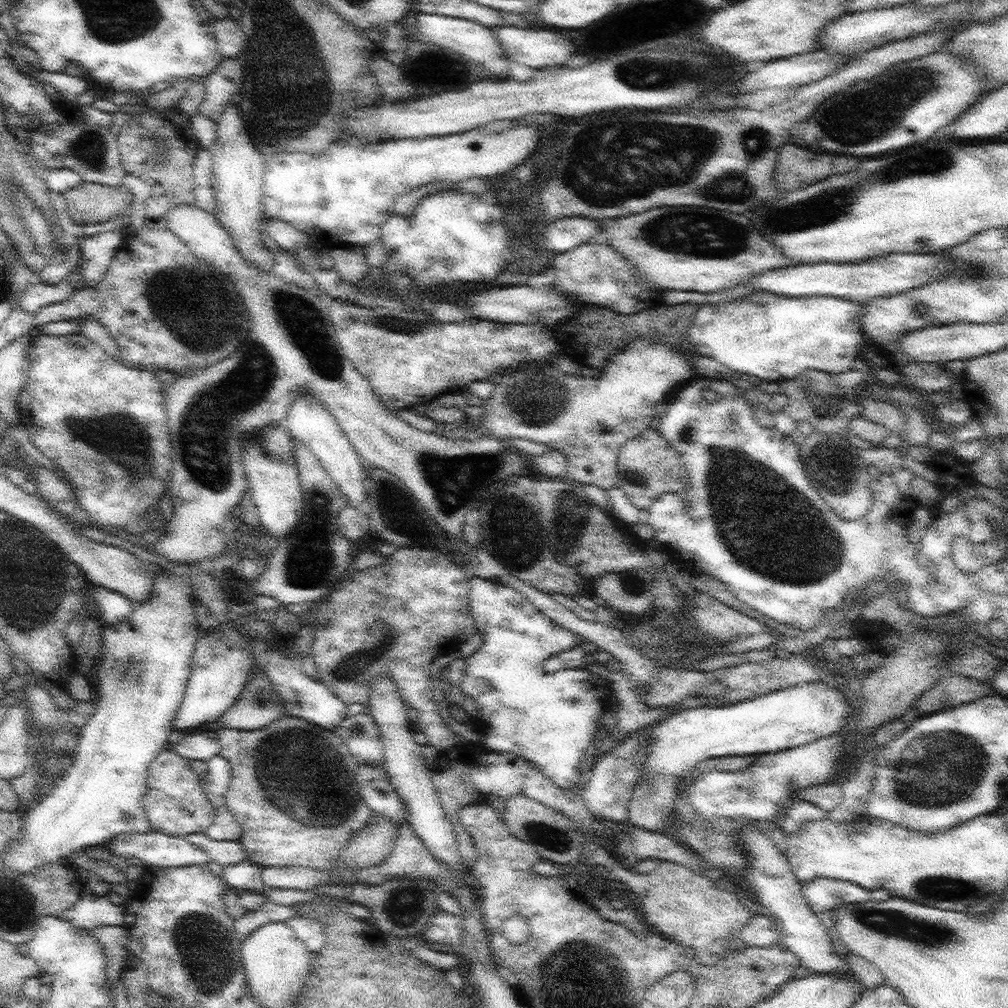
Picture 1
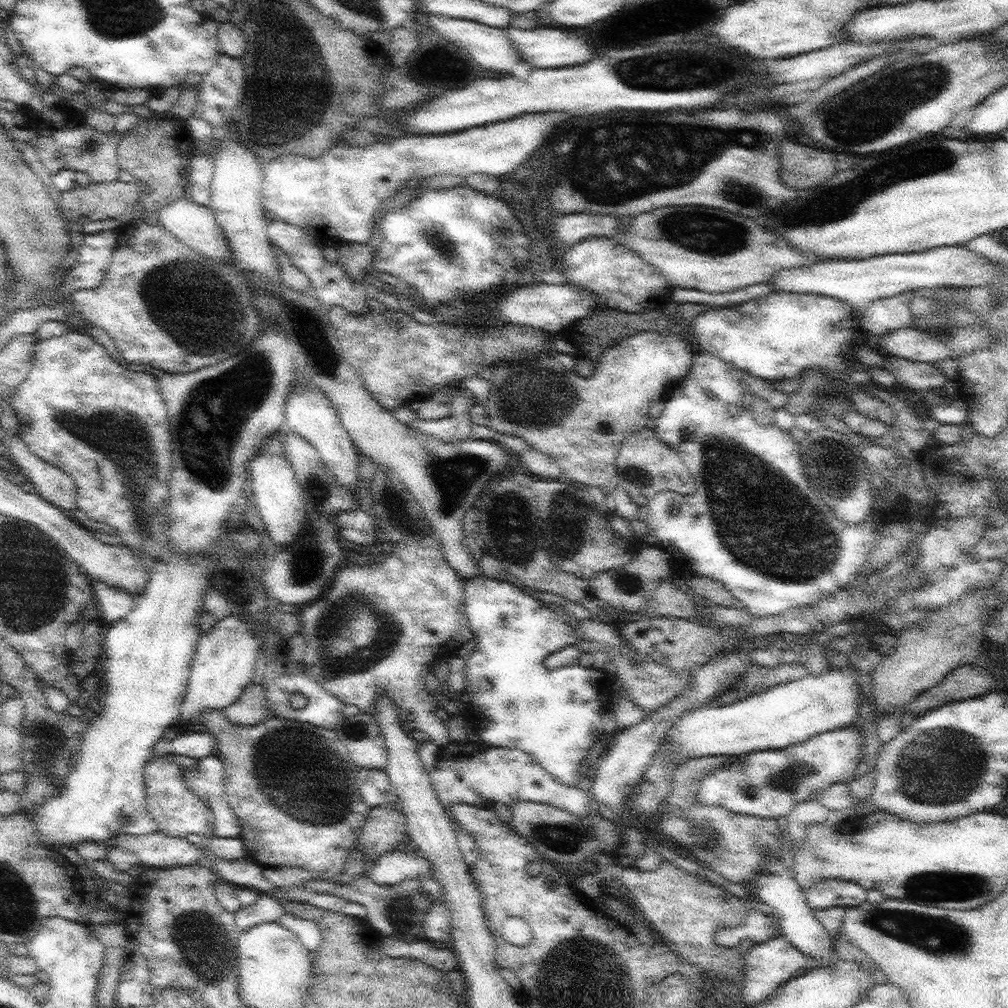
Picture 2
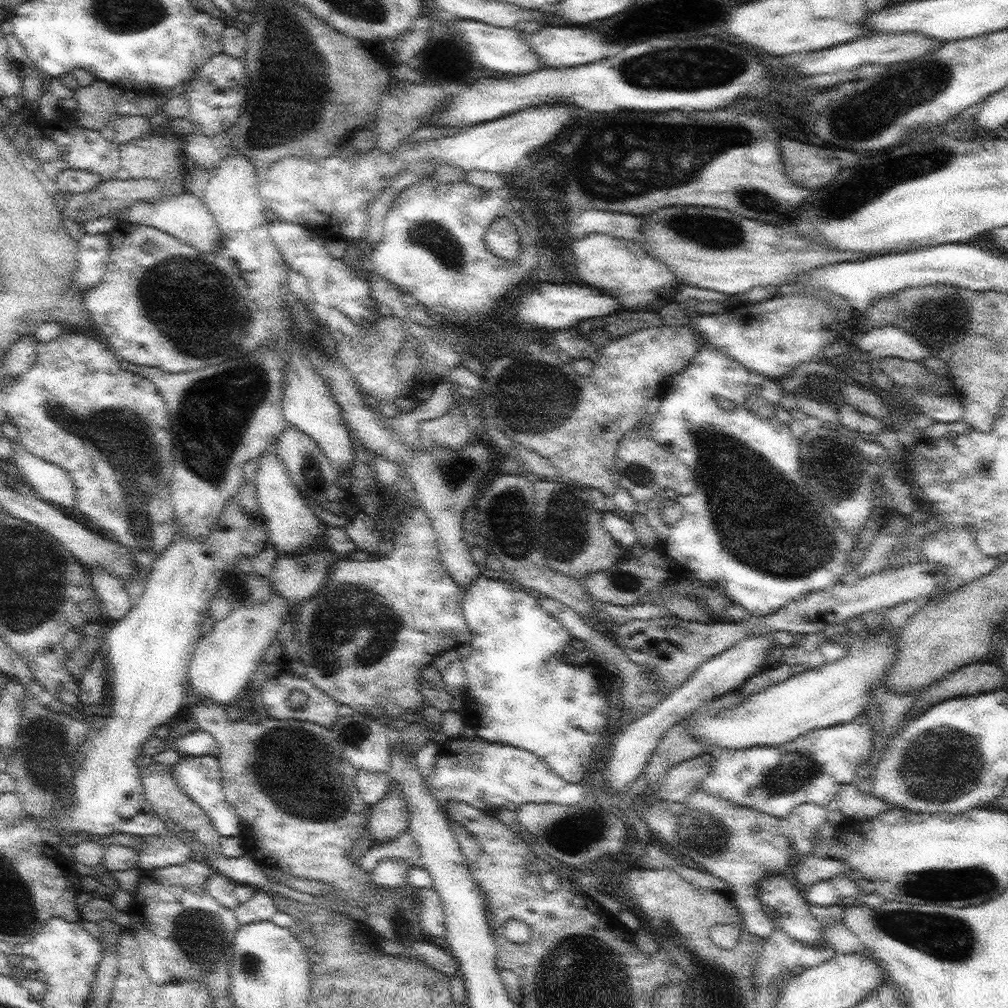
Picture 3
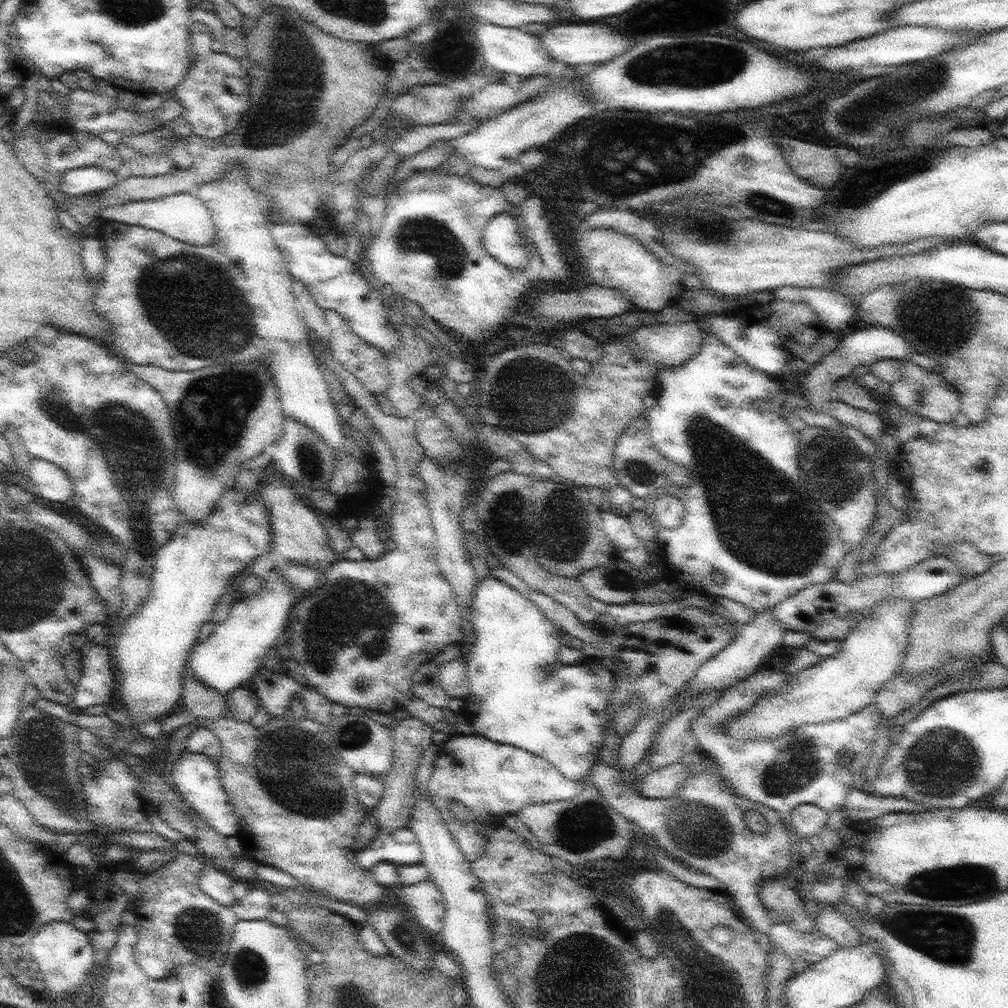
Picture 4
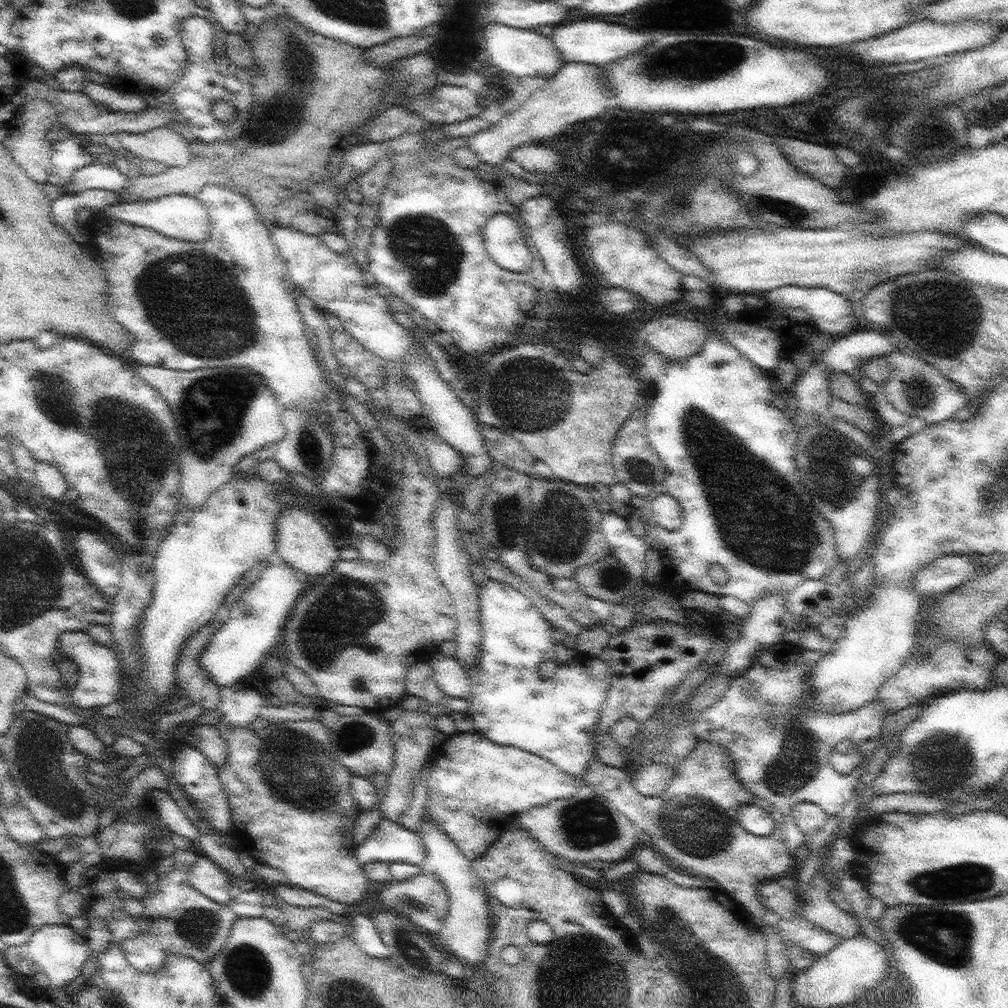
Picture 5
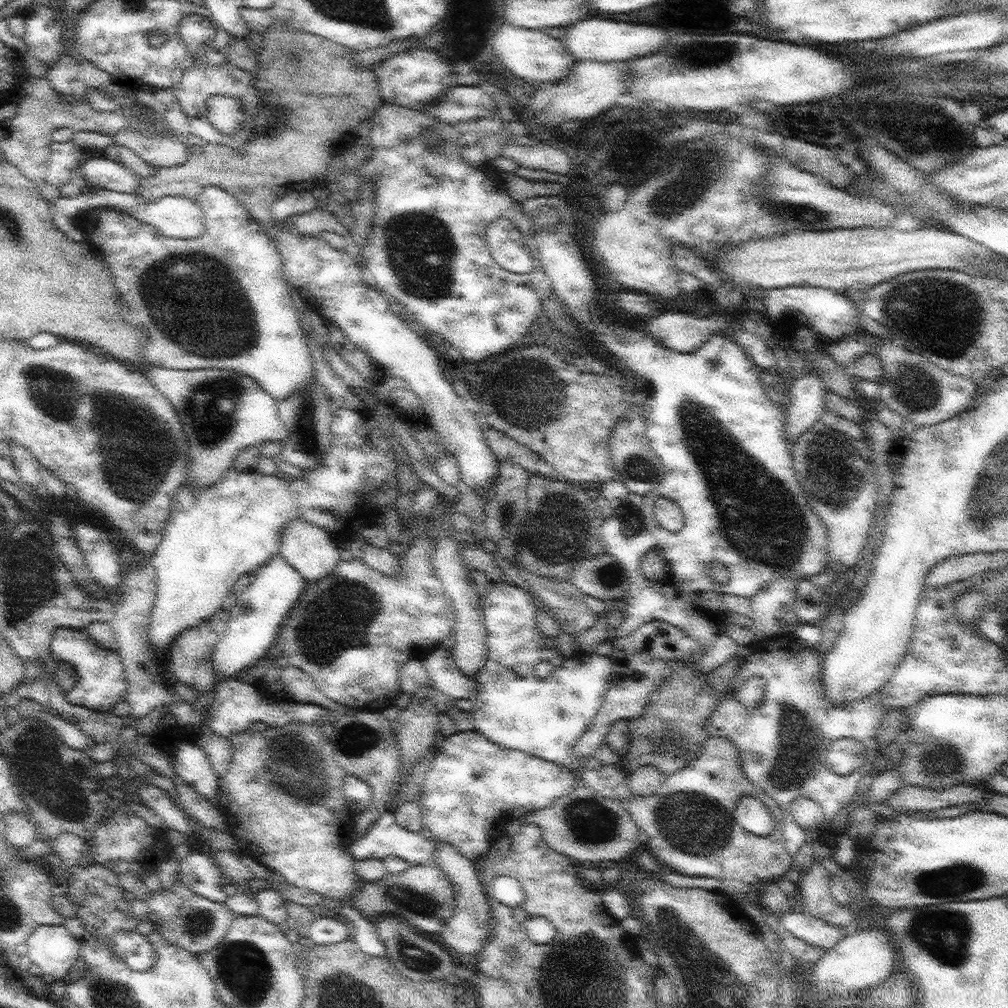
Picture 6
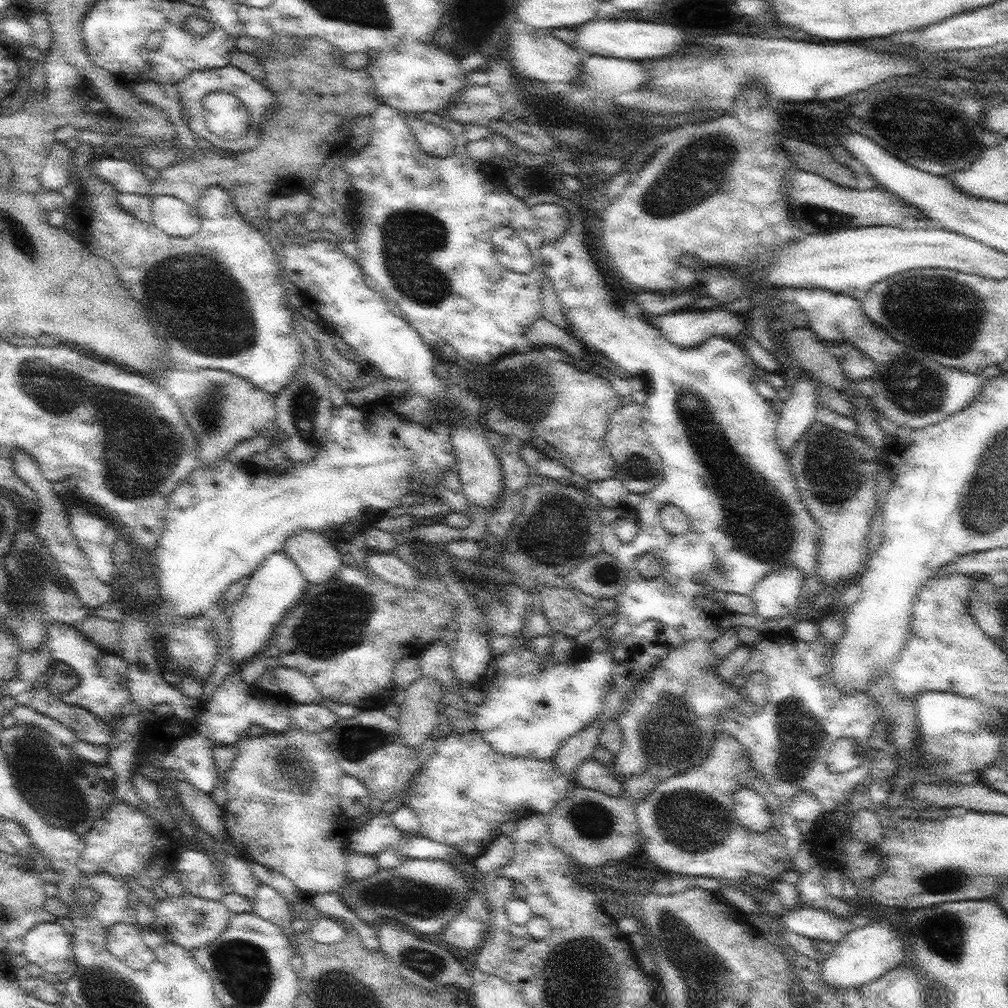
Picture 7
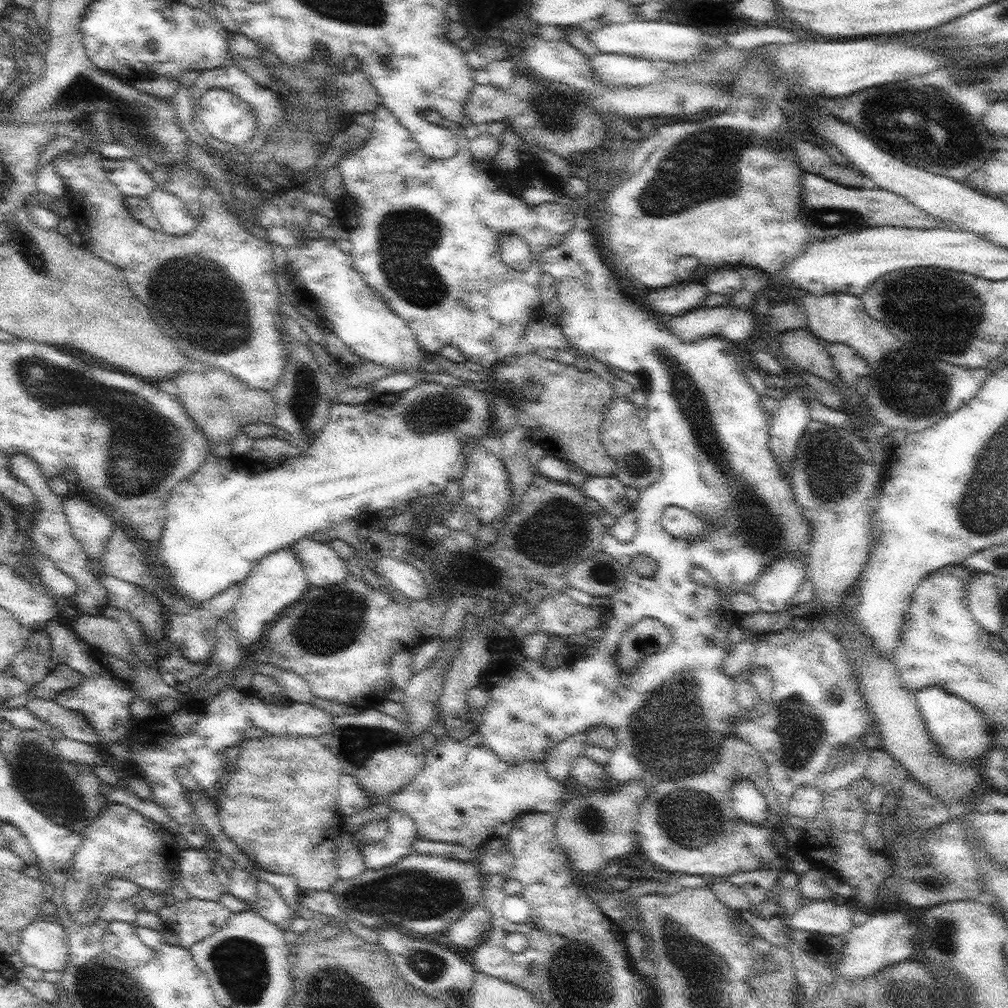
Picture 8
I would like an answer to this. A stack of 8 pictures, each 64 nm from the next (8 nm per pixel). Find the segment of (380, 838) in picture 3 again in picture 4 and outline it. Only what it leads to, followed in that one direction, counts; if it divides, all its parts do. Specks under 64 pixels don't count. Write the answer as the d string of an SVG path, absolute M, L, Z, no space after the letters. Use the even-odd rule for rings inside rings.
M412 715L399 720L398 726L392 730L395 739L393 765L389 773L385 775L383 797L372 810L372 814L376 815L379 831L393 833L399 828L408 826L413 810L413 792L419 760L423 752L433 743L432 734L435 731L432 724L426 723L419 717Z

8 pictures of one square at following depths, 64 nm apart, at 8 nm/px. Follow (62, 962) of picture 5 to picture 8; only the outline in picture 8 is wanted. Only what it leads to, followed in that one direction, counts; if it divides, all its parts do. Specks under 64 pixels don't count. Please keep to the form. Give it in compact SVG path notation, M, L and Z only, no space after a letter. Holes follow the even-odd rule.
M38 919L19 936L20 939L15 941L15 945L24 964L40 968L44 972L66 970L67 962L70 959L70 945L68 945L68 935L59 922L44 922L42 919Z

